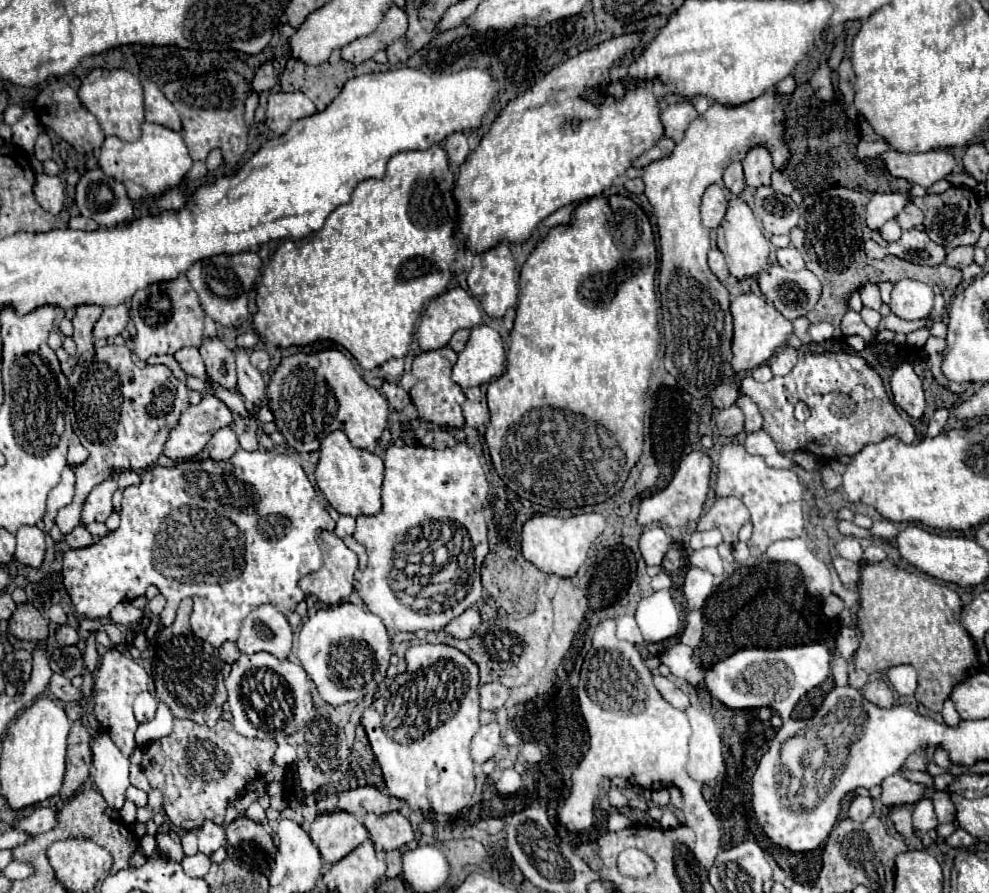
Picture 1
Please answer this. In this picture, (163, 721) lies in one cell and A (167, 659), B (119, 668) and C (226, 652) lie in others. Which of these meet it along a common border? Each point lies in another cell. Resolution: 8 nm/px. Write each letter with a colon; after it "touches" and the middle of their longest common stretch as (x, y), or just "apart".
A: touches (168, 708)
B: touches (134, 735)
C: apart

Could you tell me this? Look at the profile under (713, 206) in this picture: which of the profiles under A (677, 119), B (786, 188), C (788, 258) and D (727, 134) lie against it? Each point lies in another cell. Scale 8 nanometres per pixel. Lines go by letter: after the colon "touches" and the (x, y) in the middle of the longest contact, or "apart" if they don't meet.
A: apart
B: apart
C: apart
D: touches (702, 197)

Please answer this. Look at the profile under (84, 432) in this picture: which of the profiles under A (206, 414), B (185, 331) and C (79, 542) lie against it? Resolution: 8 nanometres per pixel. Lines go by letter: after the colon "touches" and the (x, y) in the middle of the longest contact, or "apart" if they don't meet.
A: touches (174, 428)
B: touches (137, 358)
C: touches (72, 529)

